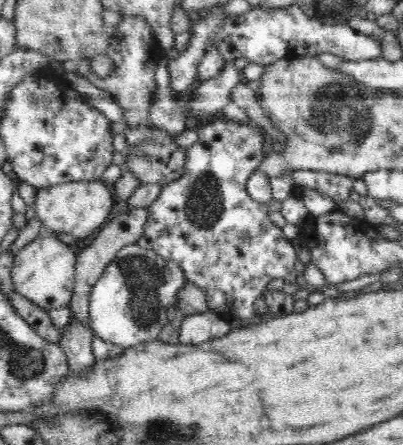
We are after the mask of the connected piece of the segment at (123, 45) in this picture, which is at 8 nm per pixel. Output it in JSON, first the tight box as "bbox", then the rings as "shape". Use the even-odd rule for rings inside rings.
{"bbox":[76,16,166,128],"shape":[[[141,16],[123,17],[115,26],[122,39],[111,41],[106,50],[113,62],[115,70],[106,78],[97,77],[91,70],[88,61],[77,61],[76,73],[85,78],[93,86],[105,91],[108,96],[123,109],[123,122],[129,128],[139,128],[151,125],[150,109],[154,106],[157,81],[155,81],[156,68],[159,59],[162,59],[166,51],[160,48],[158,41],[153,37],[151,25]]]}

